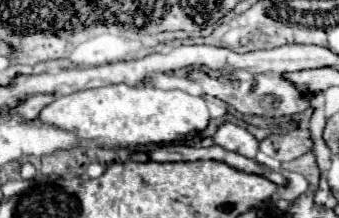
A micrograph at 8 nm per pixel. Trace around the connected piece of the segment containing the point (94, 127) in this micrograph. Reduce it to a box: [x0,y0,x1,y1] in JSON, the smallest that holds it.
[39,84,209,146]

